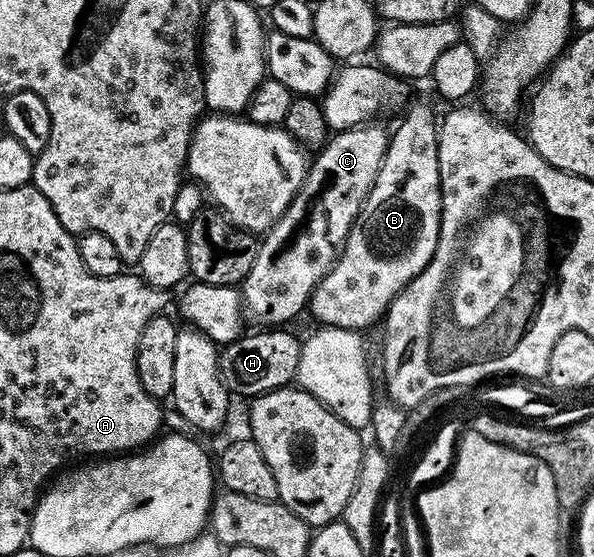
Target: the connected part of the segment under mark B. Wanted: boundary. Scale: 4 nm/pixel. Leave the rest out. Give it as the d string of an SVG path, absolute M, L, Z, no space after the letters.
M416 102L404 114L404 119L397 126L396 131L391 131L388 147L386 148L385 158L382 160L381 171L378 172L378 178L374 181L374 186L370 188L369 194L360 206L353 226L350 228L348 241L339 252L339 257L333 263L329 272L312 293L310 301L310 312L317 318L321 327L333 326L334 328L346 328L357 332L367 331L367 326L372 326L381 321L384 315L388 313L388 305L397 298L405 288L417 278L418 275L427 268L430 260L434 256L434 248L438 248L438 240L440 239L440 221L442 220L442 196L440 195L440 169L438 168L438 120L436 116L432 116L432 110L424 102Z

